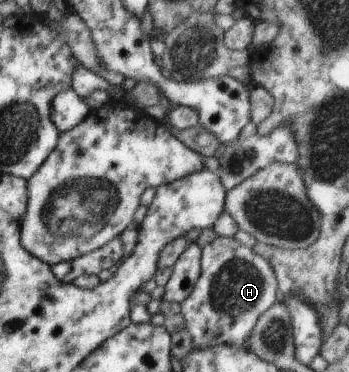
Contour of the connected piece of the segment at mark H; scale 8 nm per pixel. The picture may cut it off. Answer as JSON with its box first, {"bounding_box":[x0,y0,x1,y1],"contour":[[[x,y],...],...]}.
{"bounding_box":[181,237,280,350],"contour":[[[218,237],[202,249],[201,270],[193,291],[181,302],[181,314],[185,319],[185,329],[189,332],[193,347],[203,350],[217,344],[229,344],[237,348],[247,348],[251,332],[257,324],[259,316],[267,312],[280,297],[279,282],[273,266],[265,260],[265,256],[247,248],[234,237]]]}

